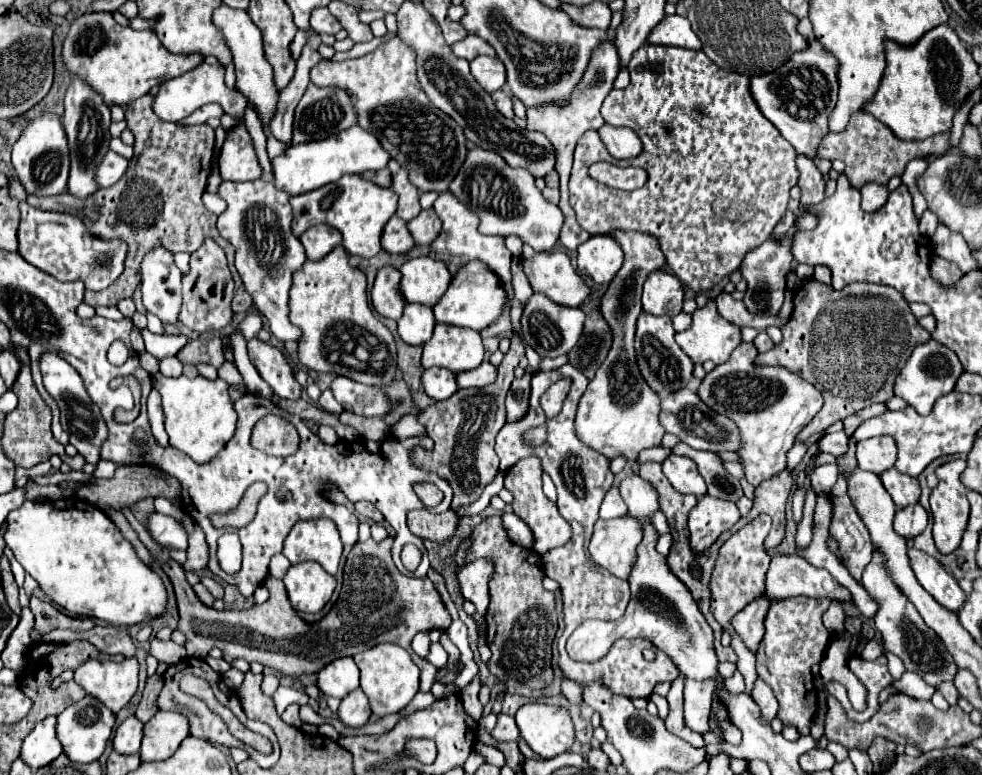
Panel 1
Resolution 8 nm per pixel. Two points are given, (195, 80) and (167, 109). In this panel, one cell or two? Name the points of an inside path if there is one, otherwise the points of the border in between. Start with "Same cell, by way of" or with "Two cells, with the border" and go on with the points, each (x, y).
Same cell, by way of (187, 98)

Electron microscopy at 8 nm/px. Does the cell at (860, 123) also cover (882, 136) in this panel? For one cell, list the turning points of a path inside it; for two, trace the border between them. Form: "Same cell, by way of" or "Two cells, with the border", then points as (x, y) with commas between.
Same cell, by way of (882, 129)

